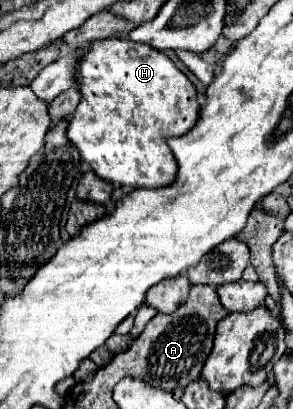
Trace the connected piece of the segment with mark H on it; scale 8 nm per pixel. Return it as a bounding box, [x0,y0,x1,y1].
[68,39,200,189]

